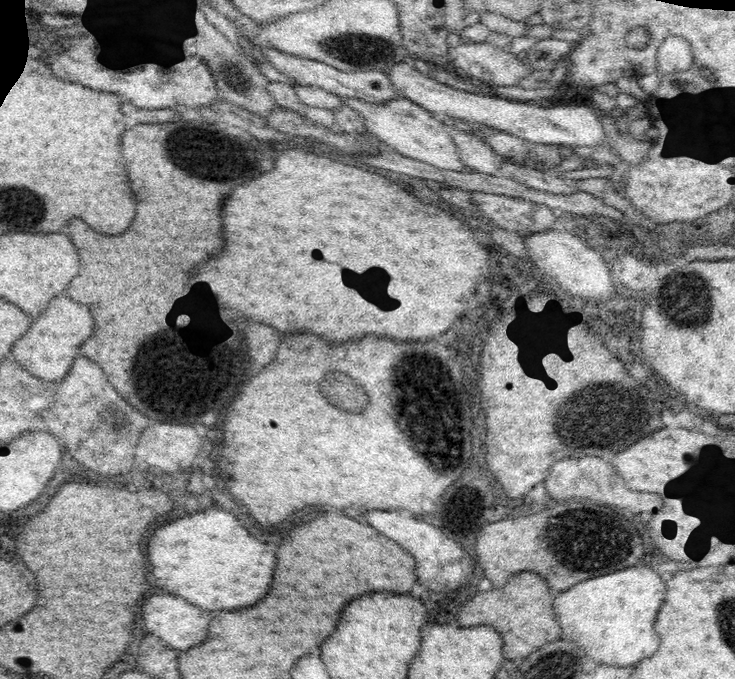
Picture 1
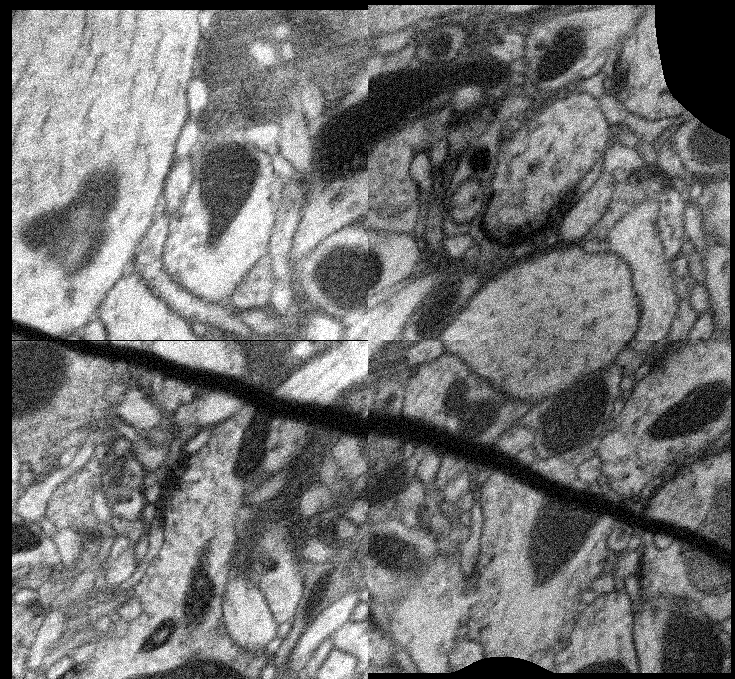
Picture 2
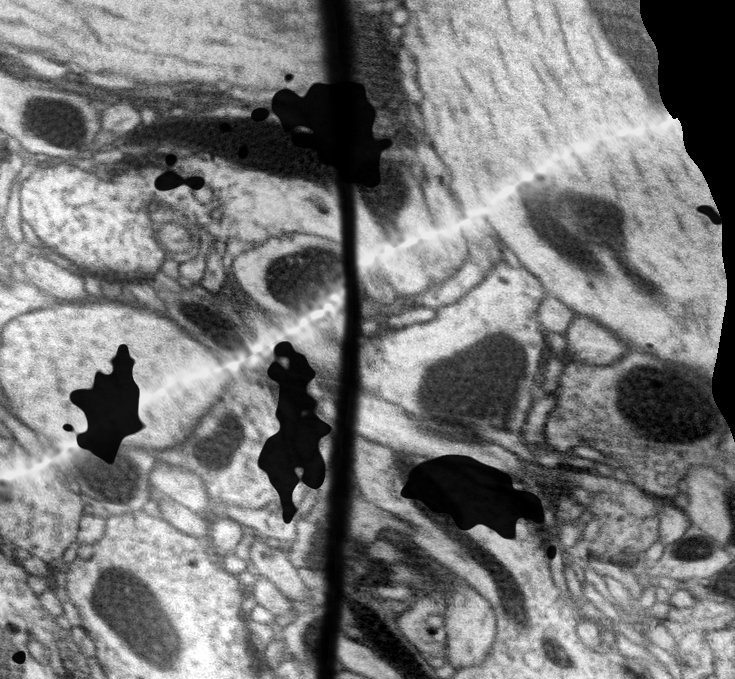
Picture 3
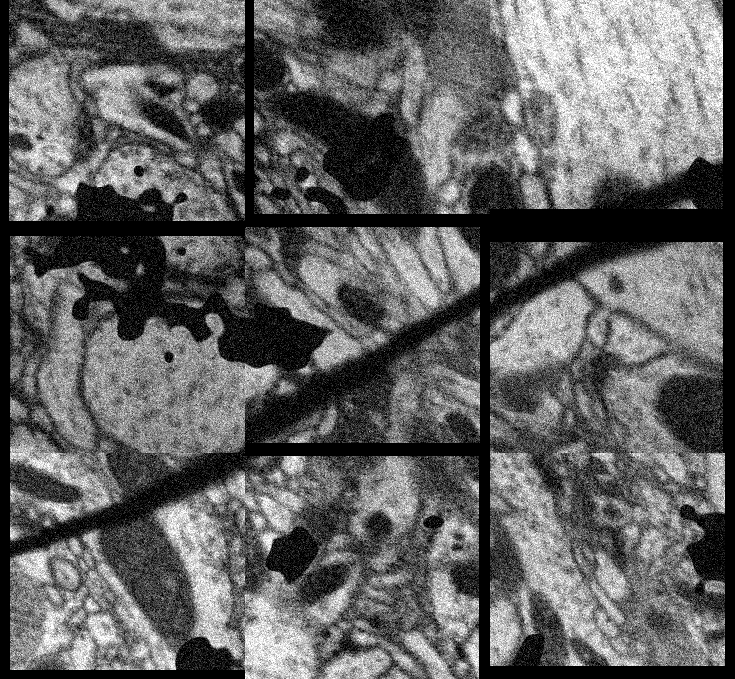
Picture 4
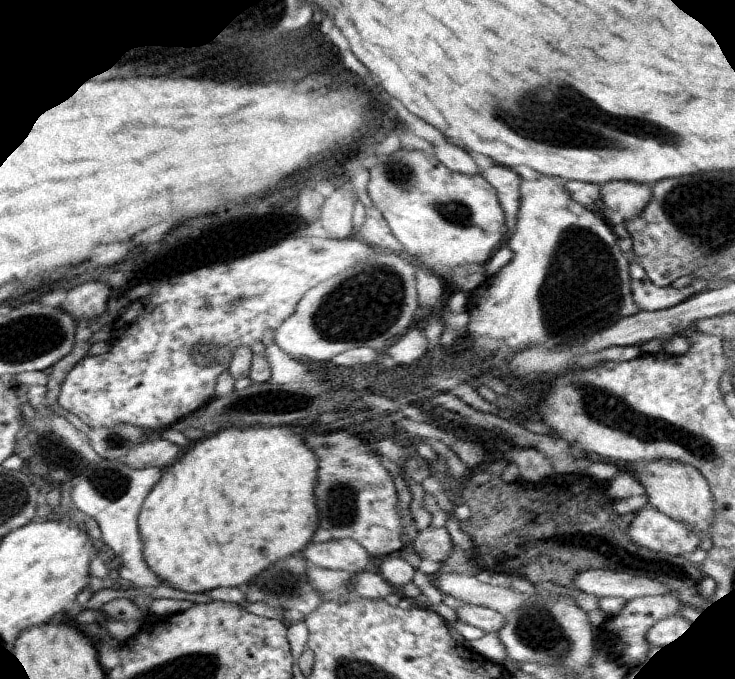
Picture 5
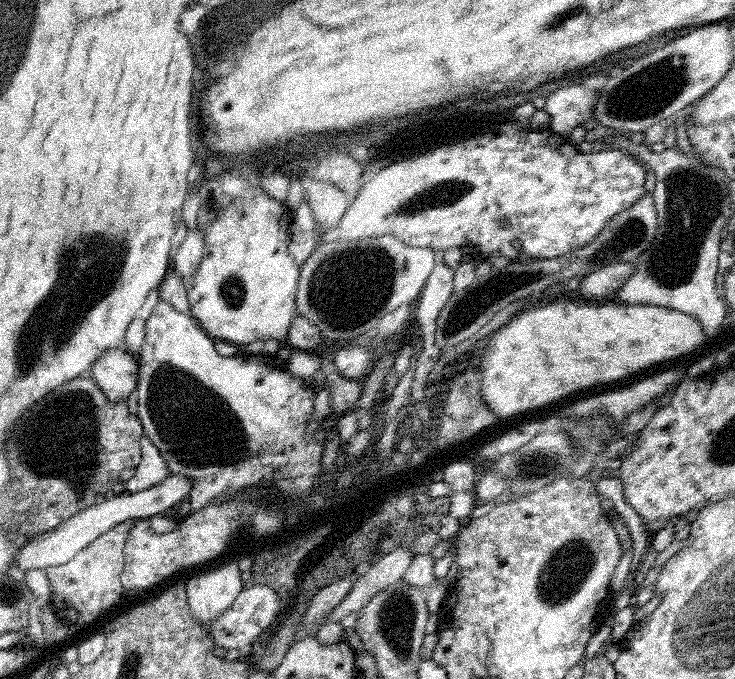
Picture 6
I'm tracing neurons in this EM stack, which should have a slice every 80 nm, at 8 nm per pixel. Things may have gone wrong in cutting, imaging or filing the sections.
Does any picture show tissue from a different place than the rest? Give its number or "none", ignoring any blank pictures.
1

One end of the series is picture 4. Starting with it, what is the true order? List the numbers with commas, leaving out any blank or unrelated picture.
4, 2, 3, 5, 6

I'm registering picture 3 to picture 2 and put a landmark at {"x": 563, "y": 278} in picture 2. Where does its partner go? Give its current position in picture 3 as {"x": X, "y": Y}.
{"x": 80, "y": 324}

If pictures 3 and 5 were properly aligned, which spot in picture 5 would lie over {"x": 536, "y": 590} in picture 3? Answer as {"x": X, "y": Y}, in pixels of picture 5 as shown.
{"x": 725, "y": 431}

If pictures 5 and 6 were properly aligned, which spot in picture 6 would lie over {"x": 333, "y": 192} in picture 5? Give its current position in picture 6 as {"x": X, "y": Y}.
{"x": 309, "y": 171}

